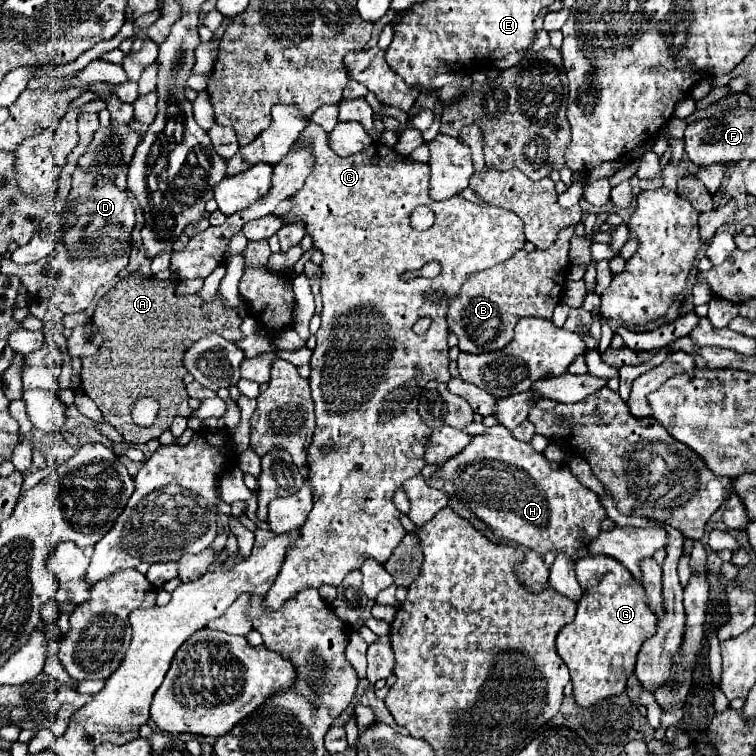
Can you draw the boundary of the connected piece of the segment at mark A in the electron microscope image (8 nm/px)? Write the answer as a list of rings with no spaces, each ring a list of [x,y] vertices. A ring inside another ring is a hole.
[[[130,273],[98,301],[96,313],[92,315],[106,341],[96,355],[82,359],[82,389],[130,445],[144,445],[150,439],[158,439],[170,429],[174,417],[192,415],[188,407],[190,397],[182,381],[186,375],[184,351],[192,343],[210,333],[222,335],[228,341],[244,339],[240,331],[242,319],[236,309],[224,305],[220,295],[204,301],[198,295],[178,295],[176,285],[176,279],[160,281],[154,275]],[[140,397],[154,397],[160,403],[160,413],[152,427],[124,425],[132,423],[130,403]]]

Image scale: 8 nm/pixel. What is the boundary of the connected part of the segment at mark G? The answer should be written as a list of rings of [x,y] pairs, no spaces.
[[[582,557],[576,561],[576,577],[584,589],[578,601],[576,619],[562,627],[556,637],[558,655],[570,669],[574,699],[580,707],[616,697],[626,689],[626,679],[634,673],[636,655],[642,643],[654,635],[658,617],[650,611],[644,587],[632,579],[630,571],[612,557]]]

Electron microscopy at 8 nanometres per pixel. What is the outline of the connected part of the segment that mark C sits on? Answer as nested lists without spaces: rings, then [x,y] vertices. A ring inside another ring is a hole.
[[[310,123],[302,133],[300,137],[296,139],[296,143],[292,145],[292,149],[298,149],[298,147],[310,147],[312,151],[312,157],[314,157],[314,167],[306,179],[306,185],[292,197],[294,205],[292,209],[280,217],[282,225],[288,225],[288,223],[302,223],[306,227],[306,233],[312,237],[312,243],[314,247],[324,255],[324,261],[322,261],[322,279],[320,279],[320,285],[322,285],[322,327],[318,329],[316,333],[316,349],[312,353],[312,359],[310,359],[310,367],[312,367],[312,373],[310,373],[310,389],[312,389],[312,401],[314,401],[314,409],[316,409],[316,431],[314,431],[314,439],[308,447],[308,475],[306,479],[310,481],[310,487],[312,487],[312,495],[314,495],[314,507],[306,519],[306,523],[300,527],[300,533],[298,533],[298,539],[292,541],[288,545],[288,551],[286,551],[286,559],[282,563],[282,569],[276,577],[276,581],[272,583],[270,591],[266,593],[264,597],[264,607],[268,611],[276,611],[280,609],[288,599],[292,599],[292,595],[296,595],[298,591],[302,589],[308,589],[308,587],[322,587],[322,585],[332,585],[332,587],[338,587],[344,577],[354,571],[354,569],[360,569],[364,559],[374,559],[378,563],[386,563],[388,557],[392,555],[392,551],[396,549],[396,545],[402,541],[402,537],[406,535],[406,529],[402,527],[400,523],[400,511],[396,509],[392,497],[398,489],[402,489],[404,481],[410,479],[410,477],[416,477],[420,475],[422,467],[426,465],[426,459],[424,459],[424,453],[426,453],[426,445],[430,441],[430,435],[432,435],[432,429],[420,419],[418,415],[418,399],[420,399],[420,391],[426,387],[428,381],[442,381],[442,383],[448,383],[450,379],[450,373],[448,373],[448,365],[450,365],[450,357],[448,357],[448,325],[446,325],[446,305],[448,301],[452,301],[452,297],[458,295],[462,283],[466,277],[470,277],[472,273],[480,271],[480,269],[488,269],[496,263],[502,263],[504,259],[510,259],[518,249],[524,247],[526,243],[526,237],[524,237],[524,223],[520,221],[518,215],[502,209],[502,207],[484,207],[484,205],[476,205],[476,203],[470,203],[462,197],[452,197],[448,201],[432,201],[430,195],[428,195],[428,165],[424,163],[418,163],[418,161],[412,161],[408,157],[402,157],[396,149],[380,143],[380,141],[374,141],[372,147],[366,147],[364,151],[356,153],[356,155],[350,155],[350,157],[338,157],[330,145],[328,145],[328,137],[326,137],[326,131],[316,125],[316,123]],[[418,205],[426,205],[434,211],[434,225],[426,231],[416,231],[412,225],[410,225],[410,215],[412,211],[418,207]],[[428,261],[436,261],[440,265],[440,275],[434,277],[434,279],[424,279],[424,277],[418,277],[414,281],[402,281],[400,275],[406,273],[406,271],[416,271],[416,269],[422,269]],[[424,291],[442,291],[444,297],[440,297],[438,303],[432,303],[428,301],[426,297],[422,297]],[[420,317],[430,317],[432,319],[432,325],[426,333],[422,335],[416,335],[412,331],[414,323],[420,319]]]

